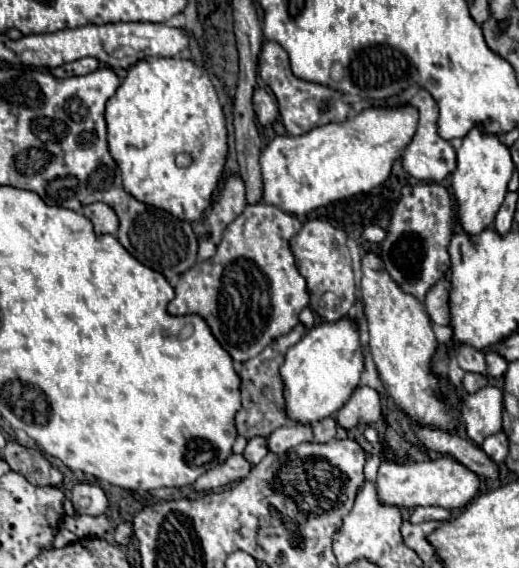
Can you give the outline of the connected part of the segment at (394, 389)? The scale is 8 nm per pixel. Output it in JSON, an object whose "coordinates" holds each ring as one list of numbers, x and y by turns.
{"coordinates":[[367,251,361,259,363,279,359,285,363,311,367,317,369,329,369,349,379,371,383,385,389,389,395,403,401,411,419,425,435,425,441,429,455,427,455,411,461,401,457,401,455,409,447,409,437,397,435,391,441,383,431,373,431,357,437,347,437,339,431,329,429,315,425,305,417,301,417,297,405,293,391,277,385,273,385,263,375,251]]}

